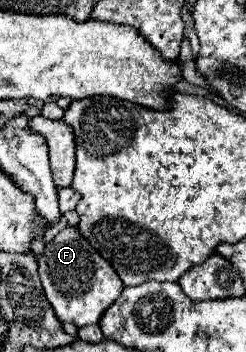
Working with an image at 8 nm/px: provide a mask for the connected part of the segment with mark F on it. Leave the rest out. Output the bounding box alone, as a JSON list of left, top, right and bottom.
[38,226,124,328]

